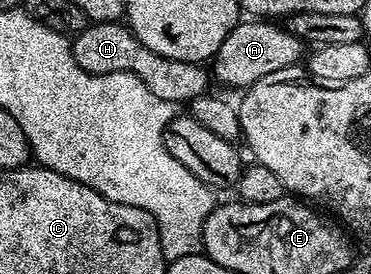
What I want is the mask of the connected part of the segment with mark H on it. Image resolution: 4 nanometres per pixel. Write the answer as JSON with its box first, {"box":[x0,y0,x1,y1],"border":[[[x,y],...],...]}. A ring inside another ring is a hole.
{"box":[71,22,207,105],"border":[[[90,22],[85,28],[77,32],[76,35],[72,36],[71,42],[75,63],[79,65],[81,69],[92,75],[102,75],[103,73],[131,73],[135,77],[139,77],[139,81],[143,81],[143,85],[147,85],[147,89],[151,89],[151,93],[155,93],[155,97],[163,97],[163,101],[174,105],[180,105],[180,103],[183,103],[183,105],[190,104],[192,99],[199,98],[200,95],[206,94],[205,75],[207,79],[207,71],[202,64],[175,61],[171,57],[163,57],[159,53],[147,49],[143,45],[143,41],[135,38],[133,32],[129,30],[124,22]]]}

